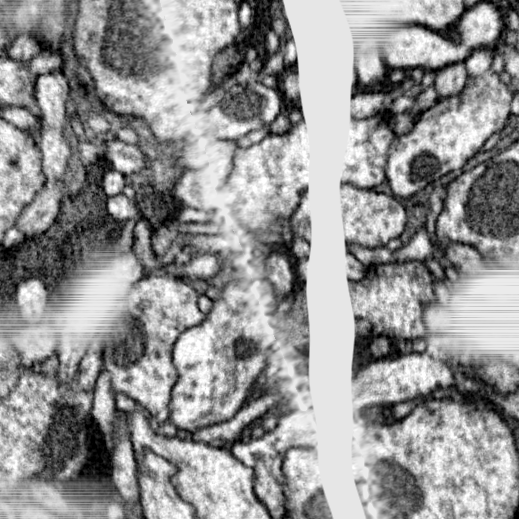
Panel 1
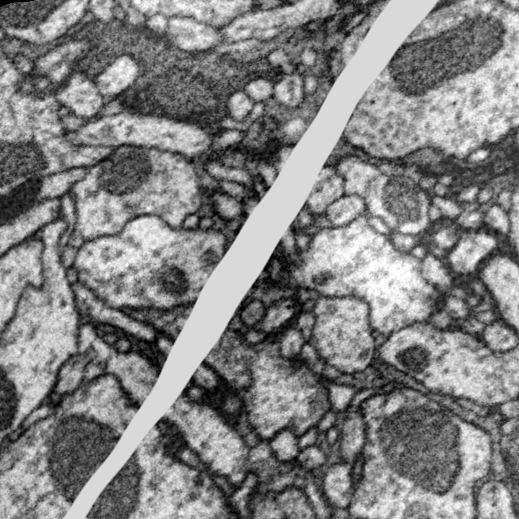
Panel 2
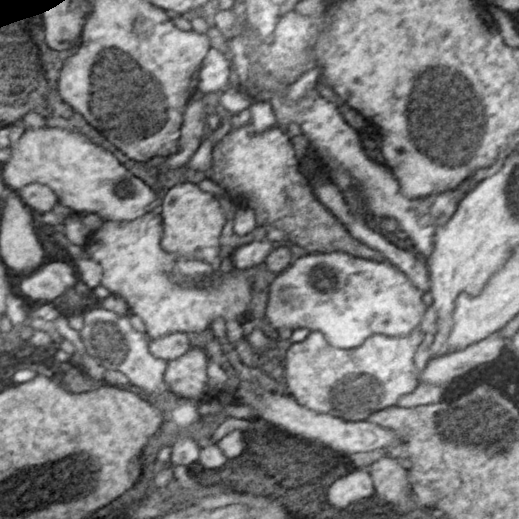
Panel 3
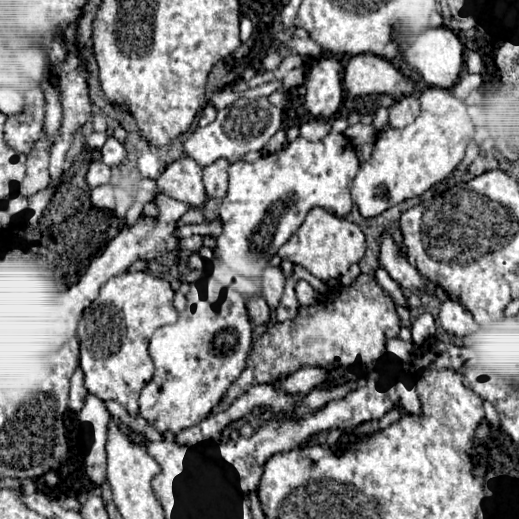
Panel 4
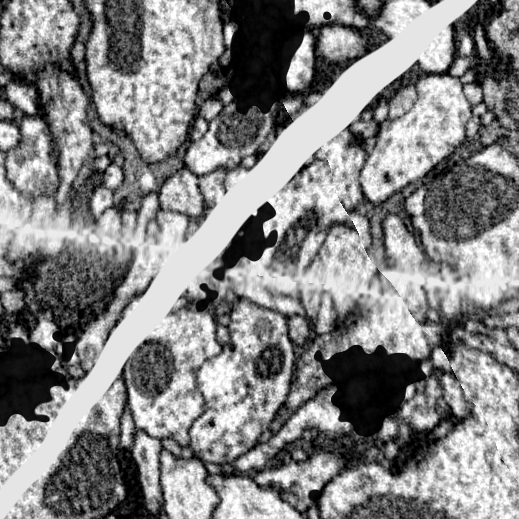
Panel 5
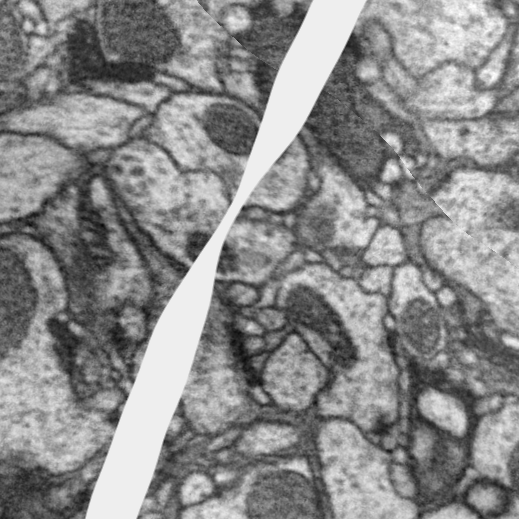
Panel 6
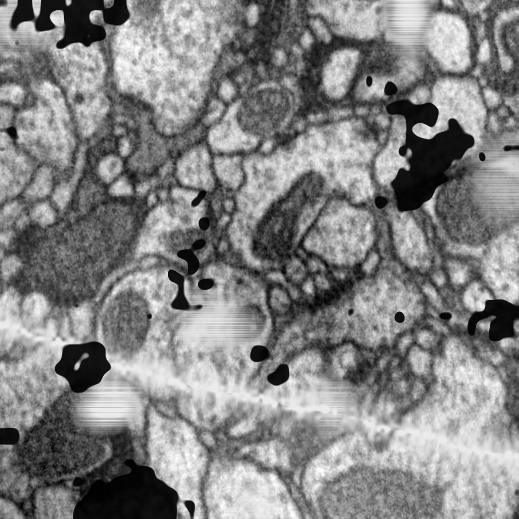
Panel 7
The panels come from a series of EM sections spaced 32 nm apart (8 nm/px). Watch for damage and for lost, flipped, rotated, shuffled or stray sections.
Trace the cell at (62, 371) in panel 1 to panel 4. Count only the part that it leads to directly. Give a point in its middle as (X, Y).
(151, 238)

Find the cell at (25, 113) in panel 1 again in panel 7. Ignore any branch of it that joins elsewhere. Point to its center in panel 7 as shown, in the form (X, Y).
(13, 92)

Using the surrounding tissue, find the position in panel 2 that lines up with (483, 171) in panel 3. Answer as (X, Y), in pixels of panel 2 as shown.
(41, 416)

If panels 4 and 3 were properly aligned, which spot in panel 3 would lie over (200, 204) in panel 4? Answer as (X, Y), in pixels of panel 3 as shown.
(202, 353)

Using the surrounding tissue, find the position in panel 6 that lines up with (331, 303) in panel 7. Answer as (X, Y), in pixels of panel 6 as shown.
(230, 346)

